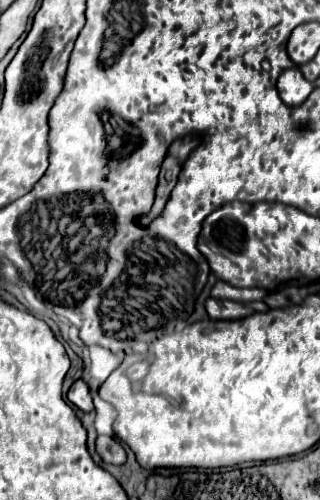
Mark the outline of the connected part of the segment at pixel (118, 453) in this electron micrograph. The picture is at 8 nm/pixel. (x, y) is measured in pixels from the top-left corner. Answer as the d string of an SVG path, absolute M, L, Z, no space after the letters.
M98 436L96 440L96 452L100 454L100 458L106 464L124 464L126 462L126 452L120 446L118 440L114 440L112 436Z

